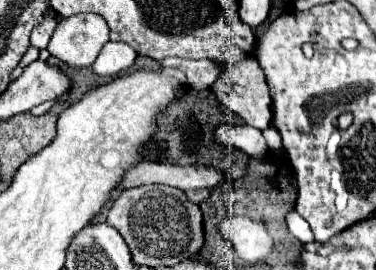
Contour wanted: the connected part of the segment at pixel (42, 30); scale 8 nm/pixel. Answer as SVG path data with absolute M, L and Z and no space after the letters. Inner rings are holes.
M44 18L44 20L42 20L42 22L32 30L30 44L32 44L34 48L38 48L38 50L44 50L44 48L48 46L48 40L50 40L54 28L56 28L56 22L58 22L56 18L52 18L52 20Z

